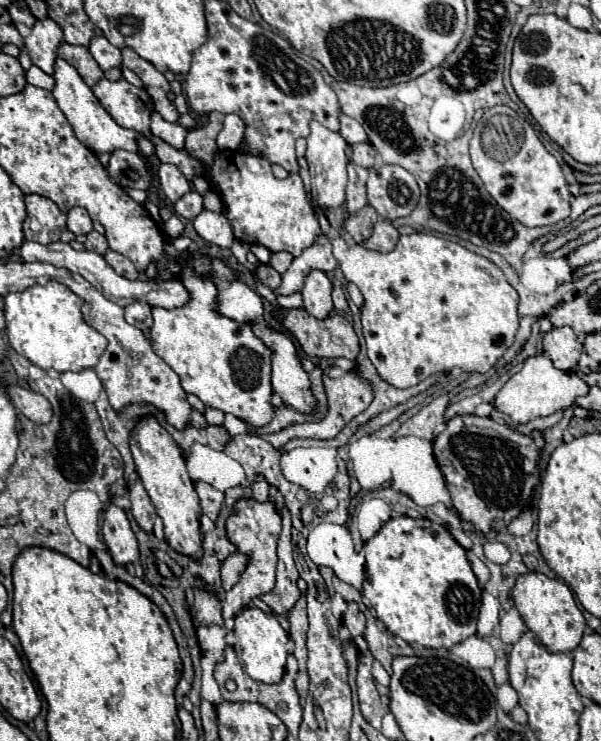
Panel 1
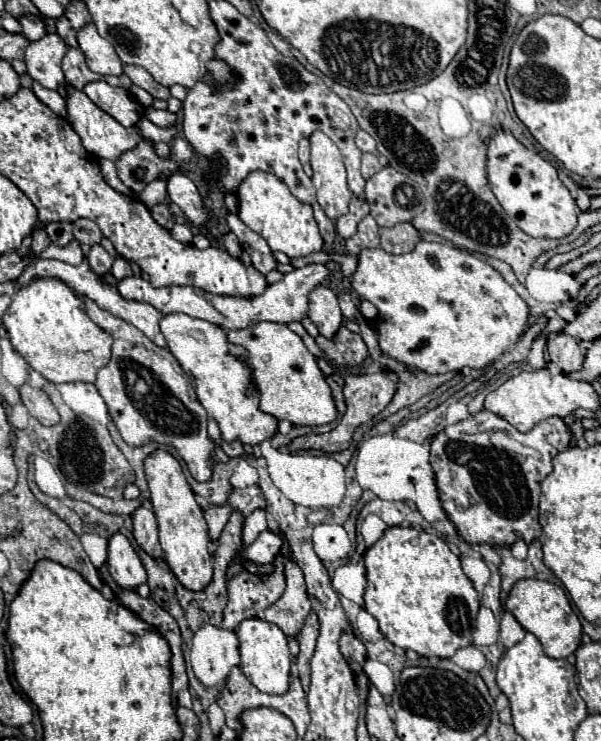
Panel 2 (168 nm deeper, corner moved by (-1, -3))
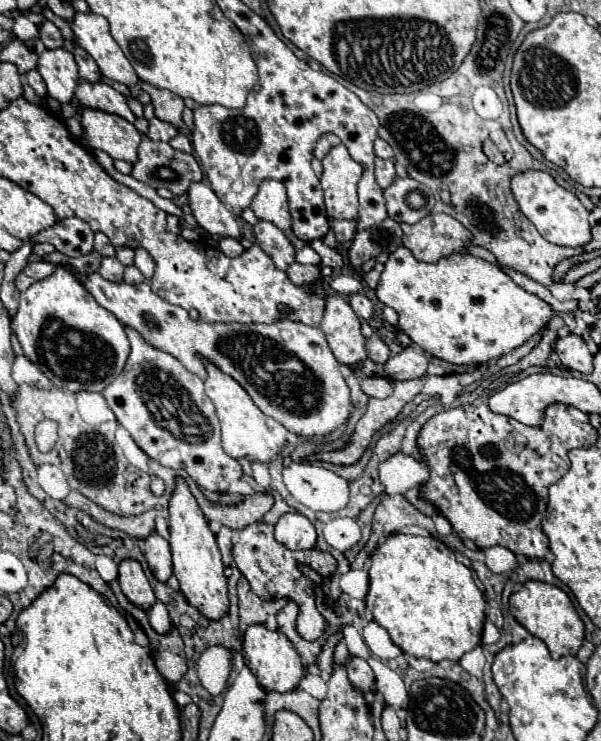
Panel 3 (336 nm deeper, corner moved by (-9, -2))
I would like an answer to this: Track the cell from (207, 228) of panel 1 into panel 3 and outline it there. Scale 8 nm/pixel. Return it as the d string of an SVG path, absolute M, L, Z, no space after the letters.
M225 237L219 241L219 249L227 255L227 257L239 257L243 253L243 245L237 241L237 239L231 239L231 237Z

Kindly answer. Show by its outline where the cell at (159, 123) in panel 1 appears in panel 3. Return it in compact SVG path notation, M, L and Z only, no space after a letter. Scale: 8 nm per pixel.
M87 107L81 113L81 127L83 139L89 147L105 151L111 159L121 159L127 163L137 161L141 133L123 117Z

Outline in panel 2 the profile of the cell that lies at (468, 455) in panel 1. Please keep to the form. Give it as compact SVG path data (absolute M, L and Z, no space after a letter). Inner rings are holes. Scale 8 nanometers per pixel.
M491 412L473 414L467 420L445 426L431 442L431 466L437 480L437 492L447 518L455 524L467 544L509 546L517 540L531 544L541 538L539 496L541 482L553 472L553 456L565 450L573 434L559 416L539 422L529 432L519 432L503 418ZM499 432L511 438L509 448L493 446L489 438Z

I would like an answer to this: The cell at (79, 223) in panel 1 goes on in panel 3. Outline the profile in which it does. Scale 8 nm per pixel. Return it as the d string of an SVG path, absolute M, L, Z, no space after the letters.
M101 231L95 233L95 251L101 255L115 255L115 247L109 243L109 237Z

